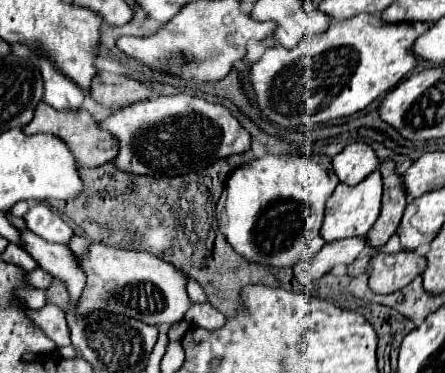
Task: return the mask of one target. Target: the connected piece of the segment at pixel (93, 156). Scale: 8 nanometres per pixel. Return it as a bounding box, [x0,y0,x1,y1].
[23,102,119,168]

